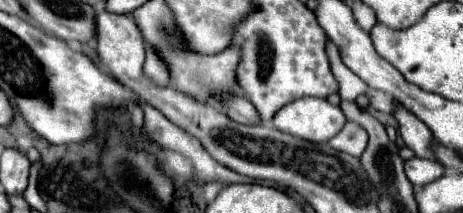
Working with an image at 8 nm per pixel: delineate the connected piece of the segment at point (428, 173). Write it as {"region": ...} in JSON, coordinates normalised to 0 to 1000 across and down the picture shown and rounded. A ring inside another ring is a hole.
{"region":[[[898,732],[873,761],[873,798],[877,798],[881,845],[898,883],[907,883],[907,873],[942,845],[942,826],[959,817],[959,779],[955,770],[933,761],[933,751],[916,751],[916,742],[898,742]]]}

